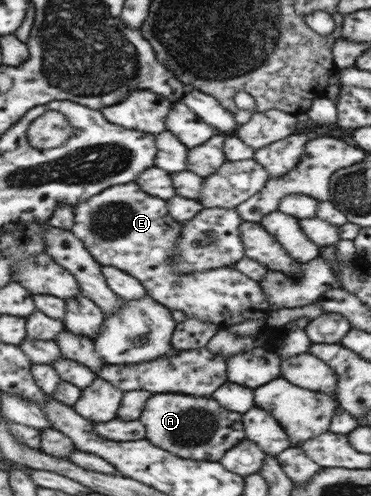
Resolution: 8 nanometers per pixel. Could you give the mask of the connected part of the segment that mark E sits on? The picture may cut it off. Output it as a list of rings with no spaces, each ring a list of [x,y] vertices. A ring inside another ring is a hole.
[[[135,181],[103,189],[95,196],[75,205],[73,212],[74,221],[71,232],[82,241],[92,257],[102,266],[112,266],[135,277],[142,283],[148,296],[170,311],[182,311],[186,318],[196,318],[214,323],[219,327],[230,327],[246,320],[266,320],[270,311],[274,310],[274,306],[263,294],[259,282],[240,273],[232,266],[205,269],[190,274],[176,273],[171,257],[175,254],[181,224],[169,214],[166,200],[148,195]]]

